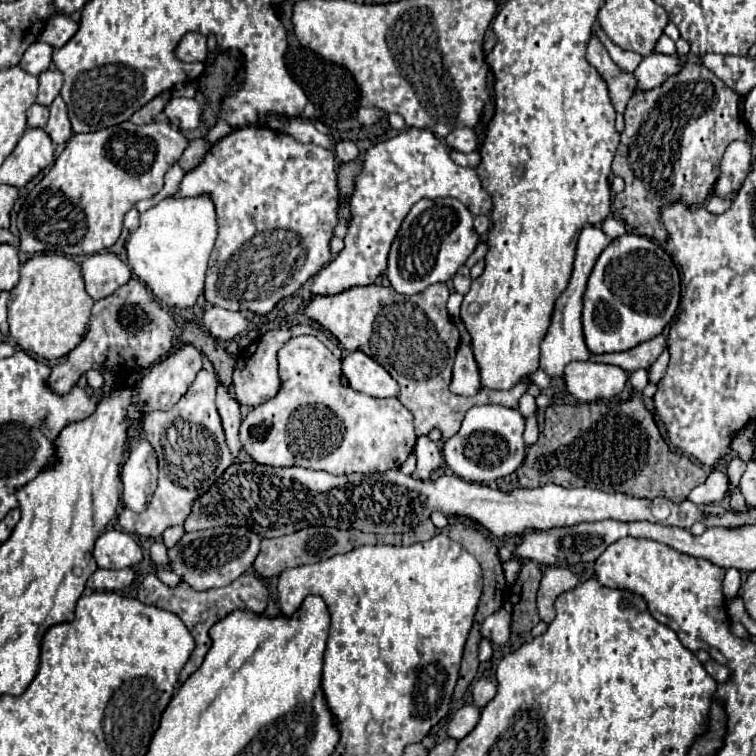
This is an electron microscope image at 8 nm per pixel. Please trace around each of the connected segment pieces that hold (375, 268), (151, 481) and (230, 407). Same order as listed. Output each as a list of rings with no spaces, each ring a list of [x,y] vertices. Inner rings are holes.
[[[407,128],[401,134],[397,134],[395,138],[373,146],[365,156],[361,176],[357,176],[357,180],[355,180],[355,192],[351,196],[351,214],[353,214],[353,218],[349,222],[349,234],[343,240],[345,248],[337,254],[337,258],[333,258],[315,276],[313,286],[311,286],[311,294],[313,296],[335,296],[335,294],[341,294],[341,292],[345,292],[349,288],[355,288],[355,286],[373,284],[377,280],[377,276],[385,272],[389,246],[391,246],[393,238],[397,236],[397,230],[403,224],[409,210],[413,208],[413,204],[417,204],[423,198],[441,198],[441,196],[451,196],[451,198],[461,200],[475,216],[487,214],[491,210],[491,196],[483,190],[475,168],[457,166],[449,158],[447,146],[441,144],[441,140],[437,140],[433,132],[419,130],[419,128]]]
[[[147,438],[137,440],[129,452],[123,470],[123,504],[135,512],[145,510],[157,488],[157,456]]]
[[[221,384],[217,388],[217,410],[223,420],[223,430],[227,438],[227,446],[231,450],[231,456],[237,460],[241,456],[243,444],[239,440],[239,426],[241,426],[241,410],[239,402],[231,398],[229,390],[225,390]]]

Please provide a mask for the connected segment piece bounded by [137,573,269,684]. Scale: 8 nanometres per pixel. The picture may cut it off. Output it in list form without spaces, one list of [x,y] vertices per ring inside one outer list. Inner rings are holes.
[[[245,573],[236,580],[233,580],[229,586],[223,586],[223,588],[211,588],[211,590],[193,590],[187,582],[179,582],[177,586],[167,586],[163,584],[155,574],[149,574],[145,576],[145,580],[141,582],[139,586],[139,602],[143,604],[149,604],[149,606],[157,606],[161,610],[167,610],[167,612],[173,612],[177,614],[183,624],[189,628],[189,632],[193,634],[195,638],[195,650],[189,658],[189,662],[183,666],[181,674],[179,674],[179,684],[183,684],[201,664],[203,664],[203,658],[205,654],[209,652],[211,648],[211,638],[209,638],[209,628],[219,622],[221,618],[229,616],[231,612],[235,610],[250,610],[256,614],[262,614],[267,606],[269,599],[268,590],[264,582],[259,579],[254,573]]]

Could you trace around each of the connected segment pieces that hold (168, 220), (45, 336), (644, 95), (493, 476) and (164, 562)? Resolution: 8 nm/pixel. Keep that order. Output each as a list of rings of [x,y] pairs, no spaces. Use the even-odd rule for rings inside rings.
[[[205,196],[181,198],[181,200],[165,198],[157,206],[153,206],[151,210],[141,214],[141,224],[137,230],[131,232],[131,236],[125,244],[125,250],[127,250],[127,258],[129,258],[133,272],[137,274],[139,280],[143,280],[147,284],[147,288],[153,292],[155,298],[159,298],[163,304],[173,306],[173,308],[189,308],[197,302],[199,294],[203,292],[207,260],[213,250],[215,236],[217,236],[215,208],[213,208],[213,202],[209,202],[209,198],[205,198]]]
[[[33,256],[21,266],[21,280],[19,284],[11,290],[9,294],[9,332],[11,338],[25,350],[25,352],[35,352],[41,358],[63,358],[67,356],[73,348],[79,346],[83,340],[87,326],[89,326],[89,314],[91,314],[93,298],[87,294],[81,278],[81,266],[67,258],[67,256]]]
[[[687,60],[683,70],[679,74],[673,74],[663,86],[659,88],[653,88],[653,90],[637,90],[629,104],[627,104],[627,110],[625,110],[625,130],[621,134],[621,144],[617,148],[617,154],[613,158],[613,174],[621,176],[625,180],[625,190],[621,194],[615,194],[613,196],[613,206],[615,210],[619,212],[621,220],[627,224],[627,228],[633,232],[633,234],[641,234],[641,236],[647,236],[647,238],[653,238],[657,242],[665,242],[665,230],[661,230],[661,220],[659,220],[659,208],[669,202],[669,198],[673,198],[673,194],[681,194],[681,198],[685,198],[685,202],[689,202],[689,206],[701,206],[713,192],[713,186],[715,186],[715,180],[719,178],[719,160],[723,158],[725,154],[725,148],[729,146],[729,142],[733,140],[749,140],[751,142],[751,134],[747,130],[747,124],[741,120],[741,114],[739,114],[739,98],[737,94],[733,94],[733,90],[729,90],[711,70],[707,70],[705,66],[701,66],[699,62],[691,62]]]
[[[475,406],[467,412],[461,430],[443,446],[445,464],[467,482],[493,482],[513,474],[525,458],[525,416],[503,406]]]
[[[155,542],[151,546],[151,558],[155,564],[159,566],[169,566],[169,556],[167,556],[167,548],[163,542]]]

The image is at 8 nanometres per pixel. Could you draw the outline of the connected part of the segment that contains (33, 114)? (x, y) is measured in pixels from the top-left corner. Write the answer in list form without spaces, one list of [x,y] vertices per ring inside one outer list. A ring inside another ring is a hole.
[[[33,104],[27,110],[27,126],[29,128],[45,128],[45,122],[49,118],[49,108],[41,104]]]

